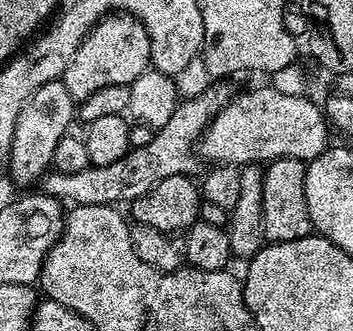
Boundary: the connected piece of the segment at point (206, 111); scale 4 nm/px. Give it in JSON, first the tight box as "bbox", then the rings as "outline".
{"bbox":[42,82,232,206],"outline":[[[214,82],[198,96],[183,99],[173,116],[170,116],[169,123],[153,133],[150,144],[143,148],[135,146],[129,149],[128,154],[122,156],[122,160],[114,160],[114,164],[90,165],[82,168],[80,174],[45,174],[42,179],[43,193],[72,206],[116,206],[120,202],[130,204],[138,196],[150,192],[154,184],[169,176],[195,175],[196,156],[193,145],[199,143],[214,116],[230,101],[232,90],[228,84]]]}

